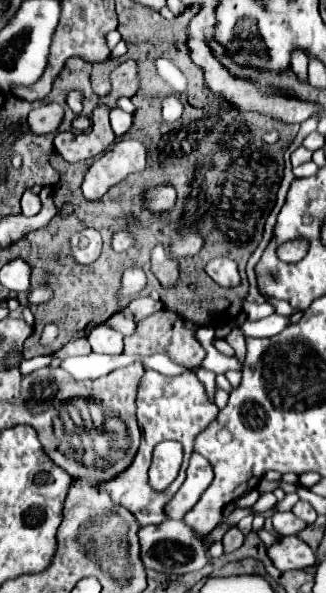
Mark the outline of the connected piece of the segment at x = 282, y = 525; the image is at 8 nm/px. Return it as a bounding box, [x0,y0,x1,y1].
[273,513,307,535]

